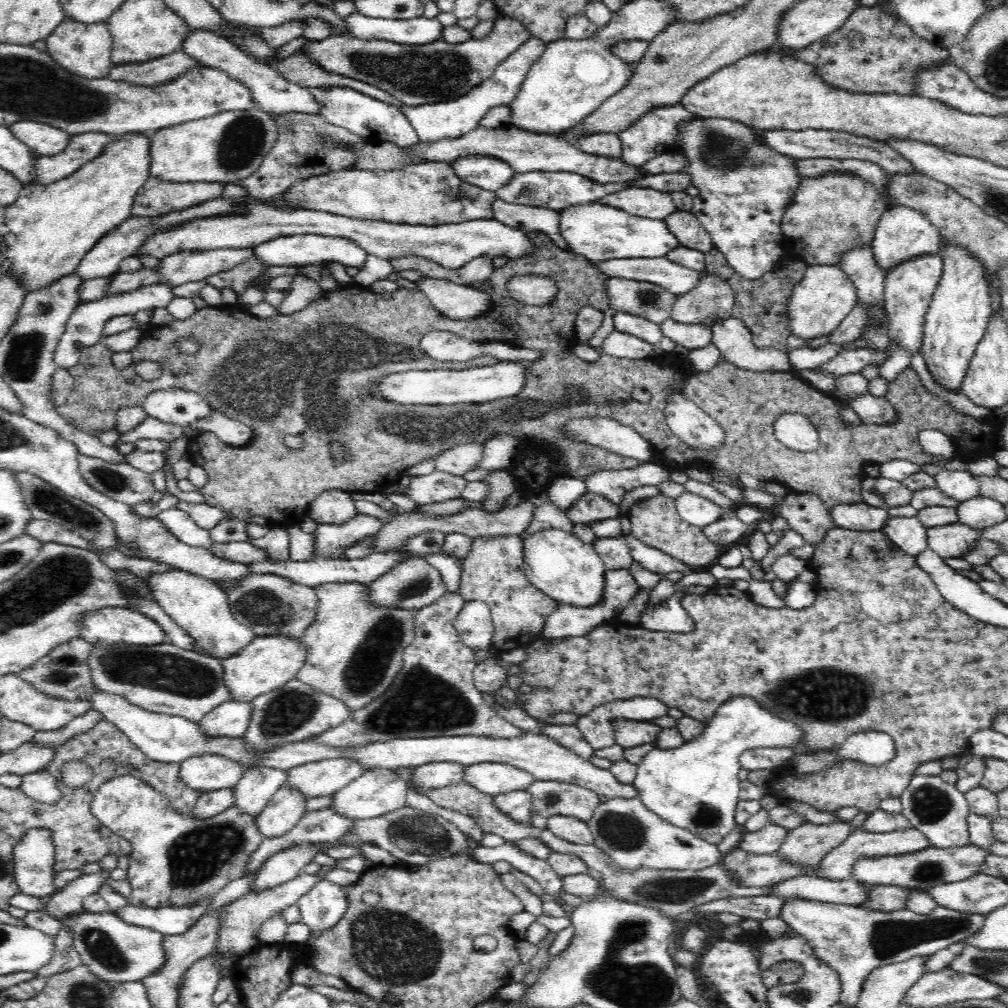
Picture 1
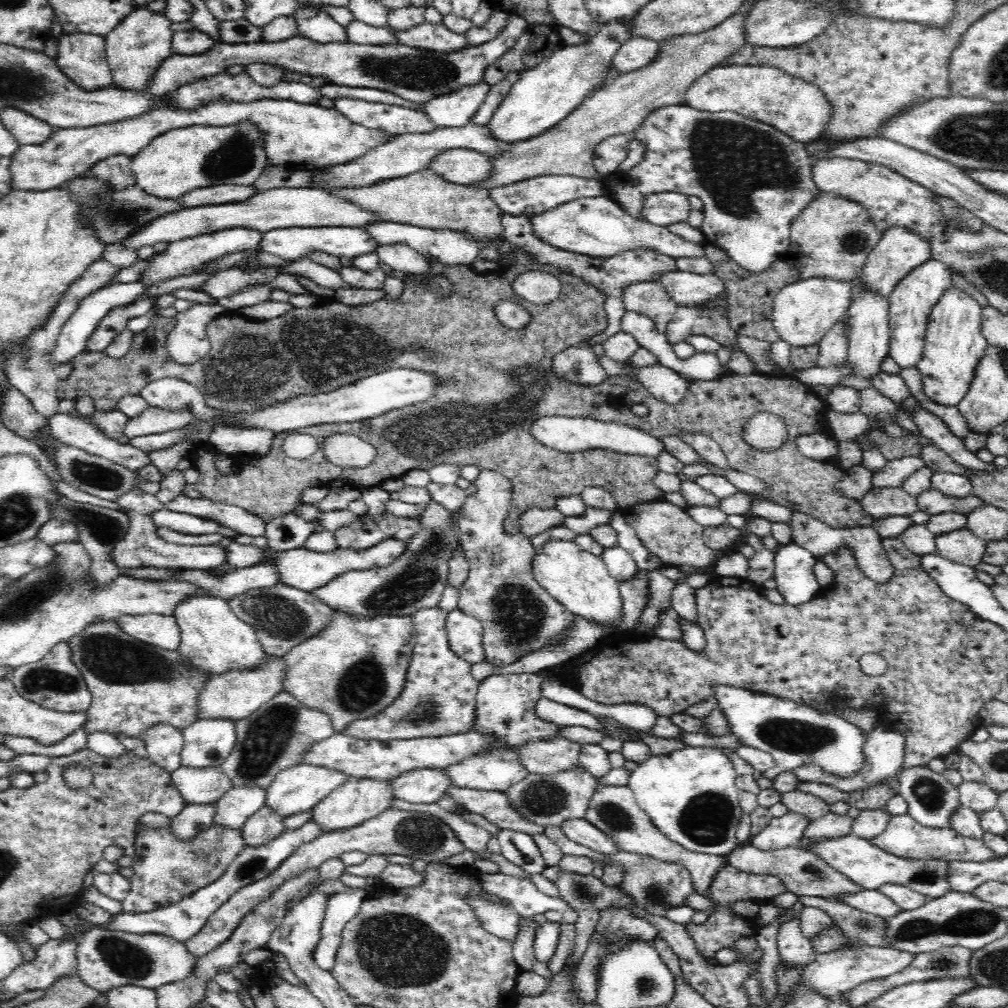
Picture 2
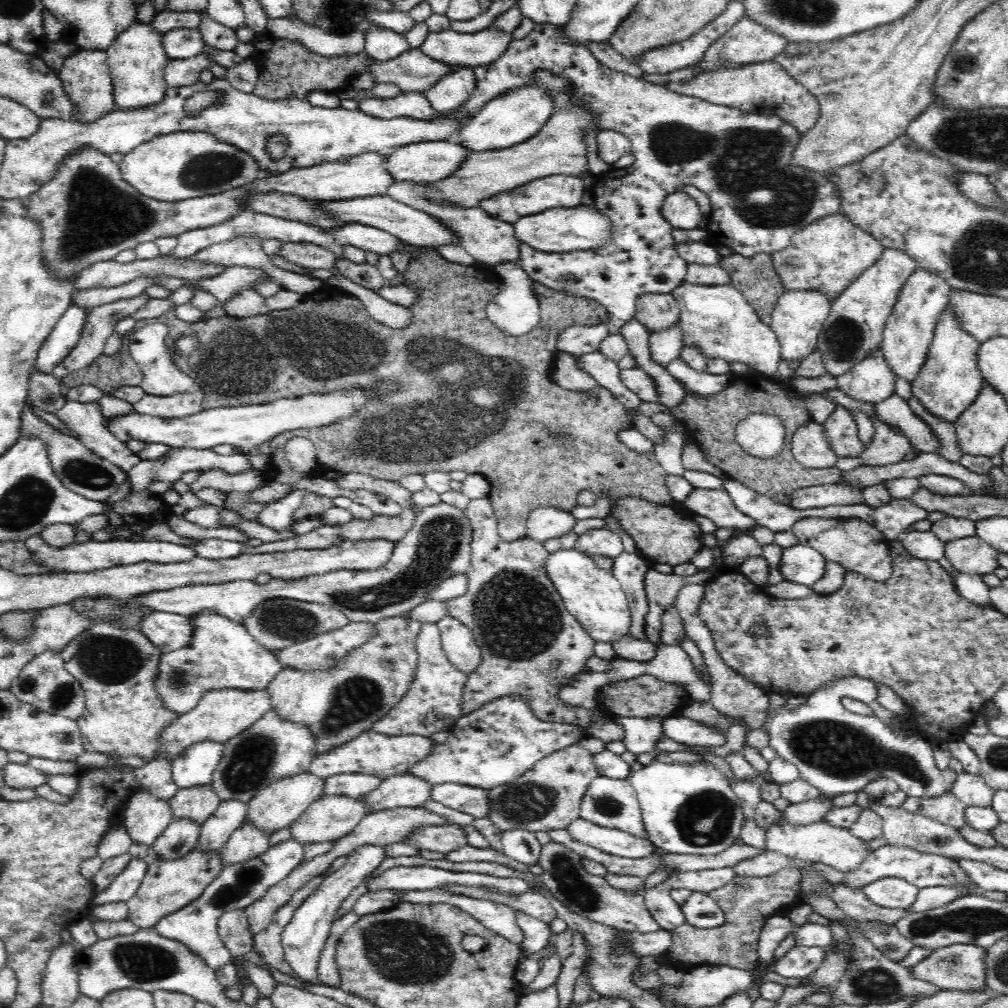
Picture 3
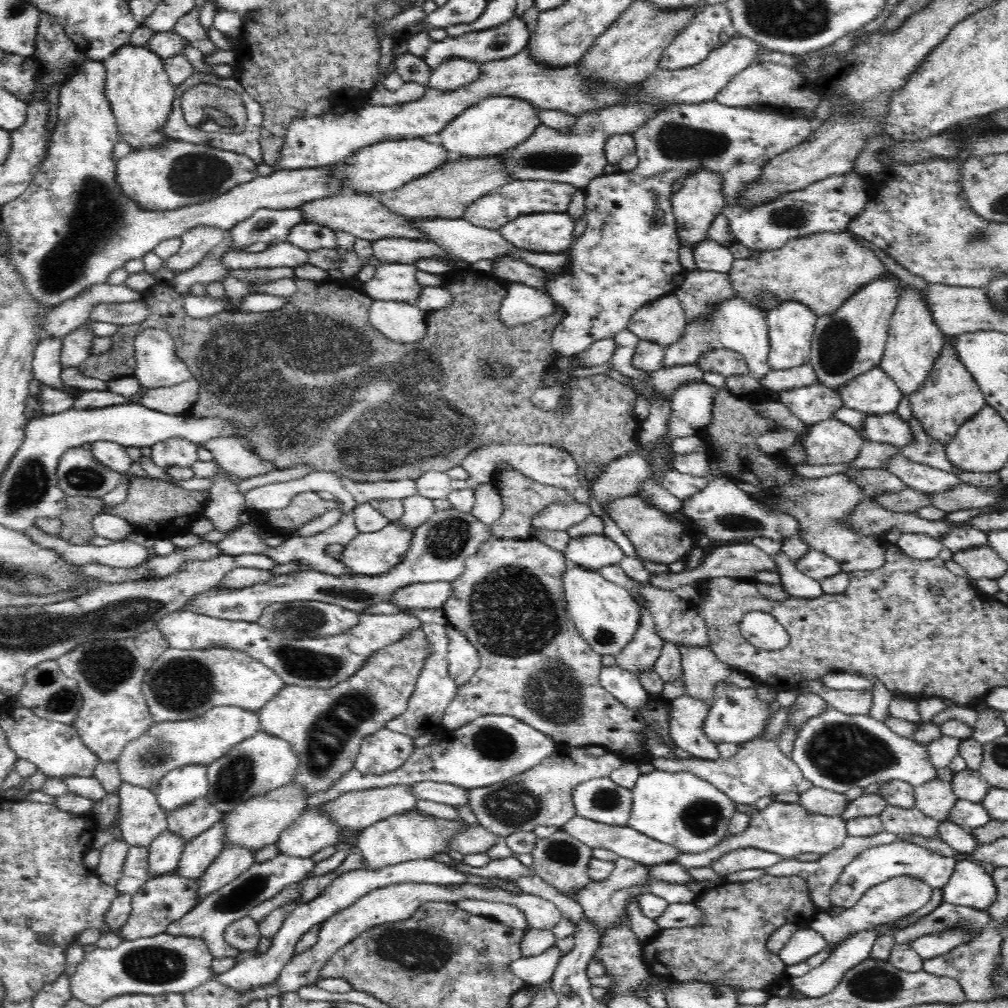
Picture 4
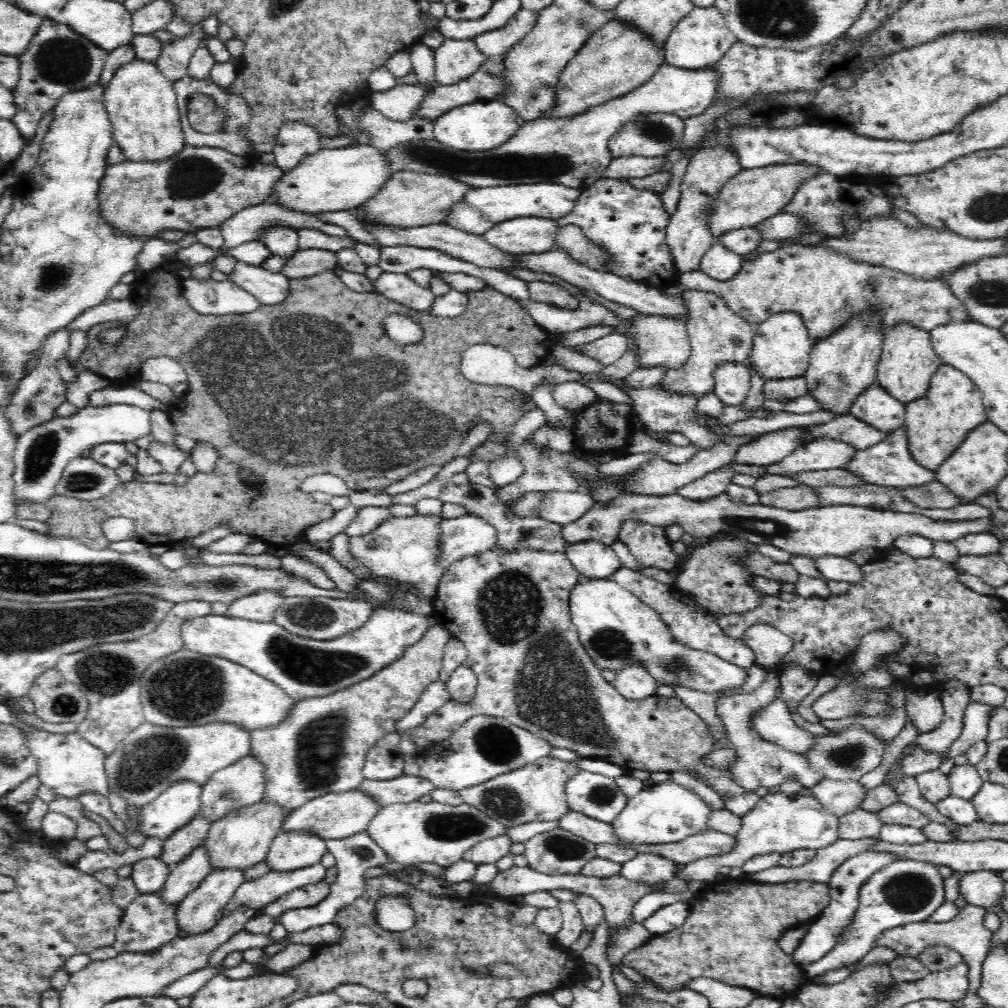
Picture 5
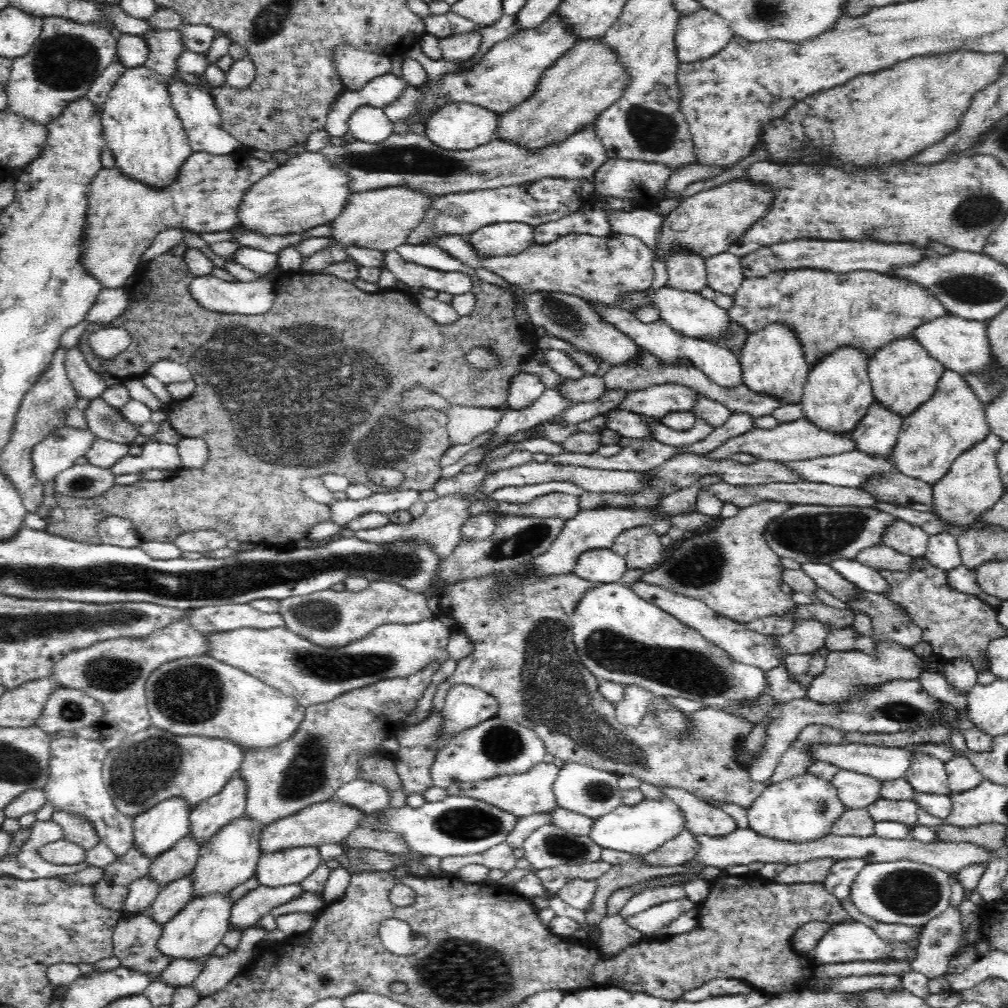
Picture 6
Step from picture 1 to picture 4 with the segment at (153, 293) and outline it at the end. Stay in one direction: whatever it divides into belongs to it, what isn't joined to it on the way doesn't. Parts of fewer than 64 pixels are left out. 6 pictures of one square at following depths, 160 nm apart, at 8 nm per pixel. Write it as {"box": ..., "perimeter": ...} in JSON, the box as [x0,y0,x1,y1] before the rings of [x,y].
{"box":[33,336,82,398],"perimeter":[[[43,336],[37,343],[33,358],[33,378],[47,386],[67,390],[73,398],[82,394],[80,388],[66,387],[60,378],[62,339]]]}

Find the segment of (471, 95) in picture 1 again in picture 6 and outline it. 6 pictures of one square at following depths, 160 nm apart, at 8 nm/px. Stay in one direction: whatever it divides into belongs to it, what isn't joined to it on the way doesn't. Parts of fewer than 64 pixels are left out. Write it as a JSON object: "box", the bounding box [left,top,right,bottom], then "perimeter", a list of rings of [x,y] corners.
{"box":[439,30,482,62],"perimeter":[[[479,30],[456,34],[439,40],[444,59],[450,62],[462,62],[470,60],[479,52],[482,42],[482,35]]]}

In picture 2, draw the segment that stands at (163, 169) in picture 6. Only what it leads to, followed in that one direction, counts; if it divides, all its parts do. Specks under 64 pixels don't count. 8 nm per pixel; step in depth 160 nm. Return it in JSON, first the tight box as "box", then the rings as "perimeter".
{"box":[104,5,173,91],"perimeter":[[[137,5],[125,19],[104,35],[106,60],[112,69],[113,83],[128,91],[145,91],[157,68],[173,55],[172,21],[148,5]]]}

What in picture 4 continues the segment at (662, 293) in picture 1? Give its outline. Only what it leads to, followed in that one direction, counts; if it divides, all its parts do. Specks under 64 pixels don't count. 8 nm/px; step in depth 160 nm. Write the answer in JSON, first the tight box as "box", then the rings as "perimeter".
{"box":[627,293,686,348],"perimeter":[[[671,293],[642,306],[632,316],[627,330],[639,339],[654,341],[668,348],[682,336],[686,324],[680,299]]]}

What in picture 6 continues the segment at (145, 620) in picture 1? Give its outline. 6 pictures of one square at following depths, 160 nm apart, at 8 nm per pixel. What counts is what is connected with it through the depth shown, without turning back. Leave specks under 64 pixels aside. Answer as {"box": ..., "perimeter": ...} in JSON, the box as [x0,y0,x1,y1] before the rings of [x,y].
{"box":[203,617,454,707],"perimeter":[[[437,617],[414,624],[386,623],[364,638],[336,648],[318,646],[285,626],[269,629],[240,627],[203,635],[209,646],[207,654],[212,658],[259,678],[307,707],[334,700],[379,680],[413,675],[432,661],[443,663],[449,658],[446,645],[454,631]]]}

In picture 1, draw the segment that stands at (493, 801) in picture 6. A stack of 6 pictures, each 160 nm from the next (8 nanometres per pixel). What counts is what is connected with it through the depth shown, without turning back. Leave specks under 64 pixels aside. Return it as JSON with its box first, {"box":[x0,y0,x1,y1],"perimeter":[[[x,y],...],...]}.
{"box":[527,780,601,823],"perimeter":[[[558,780],[535,781],[527,792],[533,799],[533,812],[544,818],[571,816],[587,823],[601,804],[596,792]]]}

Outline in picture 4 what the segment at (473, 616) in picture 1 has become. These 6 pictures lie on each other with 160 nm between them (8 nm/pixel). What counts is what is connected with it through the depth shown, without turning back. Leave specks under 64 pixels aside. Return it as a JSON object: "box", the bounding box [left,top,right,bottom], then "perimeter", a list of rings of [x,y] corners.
{"box":[445,622,480,687],"perimeter":[[[448,622],[445,624],[445,629],[449,640],[447,644],[449,673],[459,687],[473,678],[478,670],[480,659],[478,651],[470,644],[464,631],[460,631]]]}

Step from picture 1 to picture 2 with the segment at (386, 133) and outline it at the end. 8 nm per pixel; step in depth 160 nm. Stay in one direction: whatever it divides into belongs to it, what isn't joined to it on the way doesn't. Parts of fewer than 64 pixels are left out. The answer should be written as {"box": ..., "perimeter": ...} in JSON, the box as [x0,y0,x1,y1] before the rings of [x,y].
{"box":[333,98,437,137],"perimeter":[[[335,98],[333,108],[354,124],[377,128],[397,137],[414,132],[432,132],[437,124],[429,119],[424,110],[414,110],[395,104],[368,102],[354,98]]]}

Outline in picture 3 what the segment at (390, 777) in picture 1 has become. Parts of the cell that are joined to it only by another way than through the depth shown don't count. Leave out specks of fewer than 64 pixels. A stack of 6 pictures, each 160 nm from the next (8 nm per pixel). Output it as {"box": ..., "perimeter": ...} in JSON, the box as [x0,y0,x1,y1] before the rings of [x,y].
{"box":[290,796,369,843],"perimeter":[[[323,796],[316,800],[310,807],[298,817],[298,820],[290,827],[294,839],[302,843],[323,843],[336,841],[346,834],[350,834],[360,821],[369,813],[365,796],[351,798],[350,796]]]}

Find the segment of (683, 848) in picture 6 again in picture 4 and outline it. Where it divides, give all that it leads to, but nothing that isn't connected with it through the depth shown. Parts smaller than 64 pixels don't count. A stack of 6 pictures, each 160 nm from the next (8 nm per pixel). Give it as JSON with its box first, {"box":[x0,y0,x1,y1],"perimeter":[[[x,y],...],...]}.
{"box":[575,857,698,936],"perimeter":[[[619,857],[615,862],[615,870],[609,878],[602,880],[602,882],[593,881],[592,884],[588,884],[588,886],[578,890],[575,898],[582,905],[585,918],[593,920],[597,924],[601,936],[606,934],[608,928],[620,926],[620,922],[626,918],[627,908],[625,904],[627,903],[627,898],[636,893],[654,893],[668,901],[668,904],[695,902],[698,895],[692,893],[686,886],[680,886],[674,882],[664,882],[663,880],[660,880],[660,882],[649,880],[648,872],[652,870],[652,867]]]}

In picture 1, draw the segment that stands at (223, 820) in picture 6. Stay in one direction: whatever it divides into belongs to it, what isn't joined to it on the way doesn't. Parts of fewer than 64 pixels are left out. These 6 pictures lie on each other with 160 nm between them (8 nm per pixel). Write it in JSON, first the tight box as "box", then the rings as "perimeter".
{"box":[244,678,350,752],"perimeter":[[[293,678],[280,688],[261,694],[252,701],[252,720],[244,738],[255,752],[266,752],[270,747],[280,744],[316,738],[322,732],[328,732],[342,724],[350,713],[350,709],[346,709],[346,704],[342,701],[302,683],[298,678]]]}

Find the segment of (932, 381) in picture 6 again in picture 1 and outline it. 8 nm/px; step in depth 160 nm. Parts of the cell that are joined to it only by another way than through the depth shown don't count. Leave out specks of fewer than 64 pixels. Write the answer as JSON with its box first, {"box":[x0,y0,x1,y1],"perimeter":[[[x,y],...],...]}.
{"box":[885,254,944,354],"perimeter":[[[939,254],[910,258],[885,274],[885,308],[889,318],[890,340],[914,354],[921,350],[925,315],[928,313],[940,278],[944,272],[944,261]]]}

